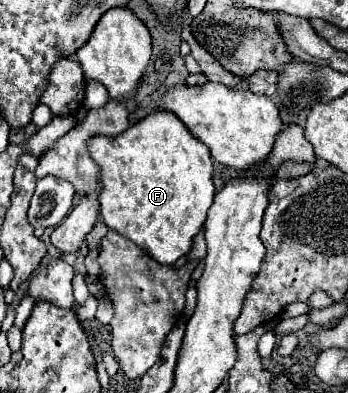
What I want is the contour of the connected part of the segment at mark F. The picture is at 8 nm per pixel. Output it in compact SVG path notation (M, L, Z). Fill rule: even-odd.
M159 110L135 122L123 134L91 138L89 150L91 158L101 168L103 194L99 196L99 202L103 222L111 230L131 238L139 248L147 248L151 252L151 258L161 264L173 264L181 256L189 254L193 248L193 238L205 224L205 216L209 206L213 204L215 194L215 186L211 180L213 160L207 146L195 140L175 114Z

